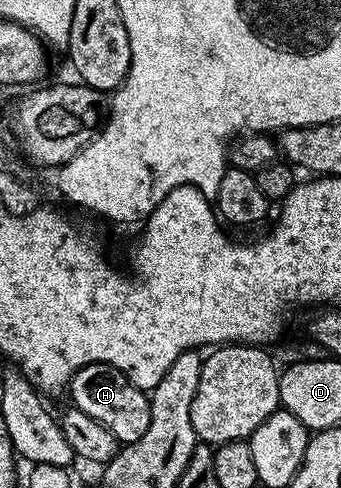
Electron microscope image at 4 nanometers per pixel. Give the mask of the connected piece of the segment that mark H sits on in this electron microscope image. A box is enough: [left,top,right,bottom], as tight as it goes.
[66,364,152,445]

